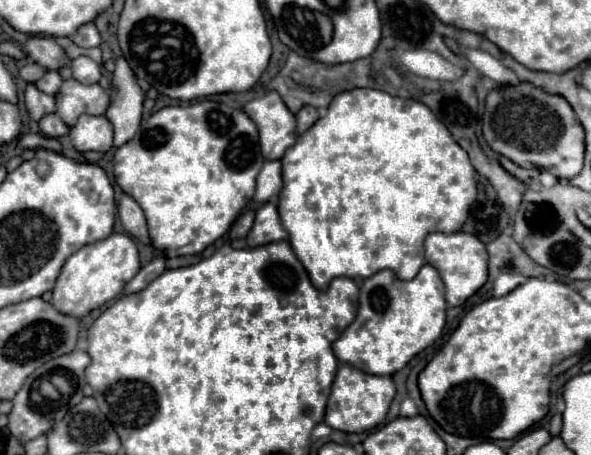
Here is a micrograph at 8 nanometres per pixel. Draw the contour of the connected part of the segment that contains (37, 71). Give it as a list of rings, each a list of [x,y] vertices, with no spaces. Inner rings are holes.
[[[29,62],[29,64],[25,64],[25,66],[19,70],[19,76],[21,76],[25,82],[37,82],[43,74],[45,74],[45,70],[43,70],[39,64],[35,64],[35,62]]]

